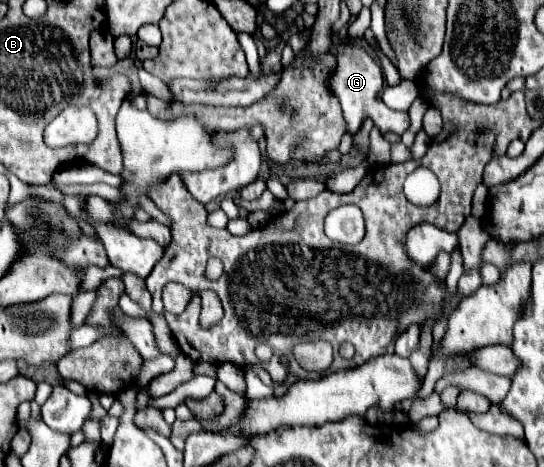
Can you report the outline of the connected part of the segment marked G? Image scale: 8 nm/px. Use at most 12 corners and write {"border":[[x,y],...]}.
{"border":[[354,38],[336,44],[328,88],[348,132],[372,118],[404,134],[408,112],[382,100],[382,68]]}

